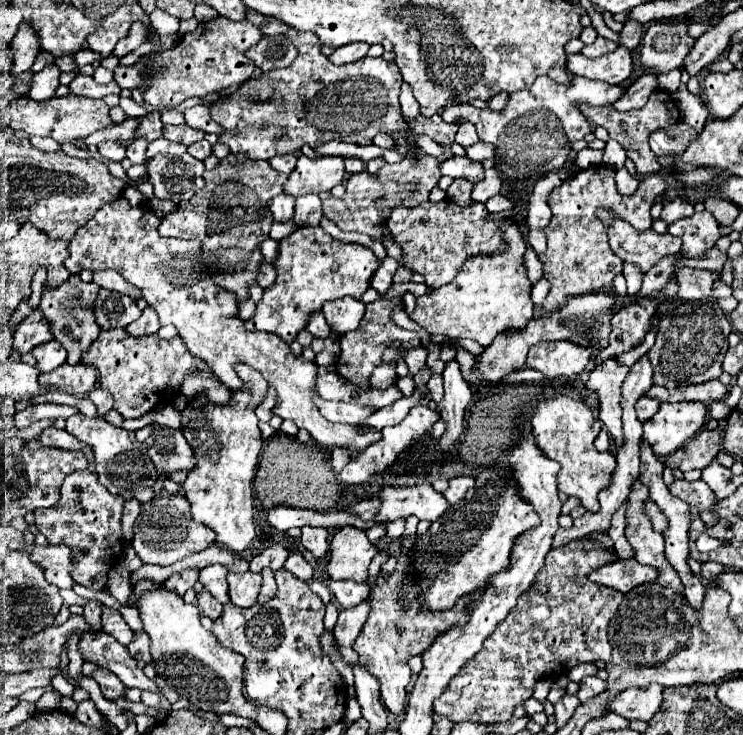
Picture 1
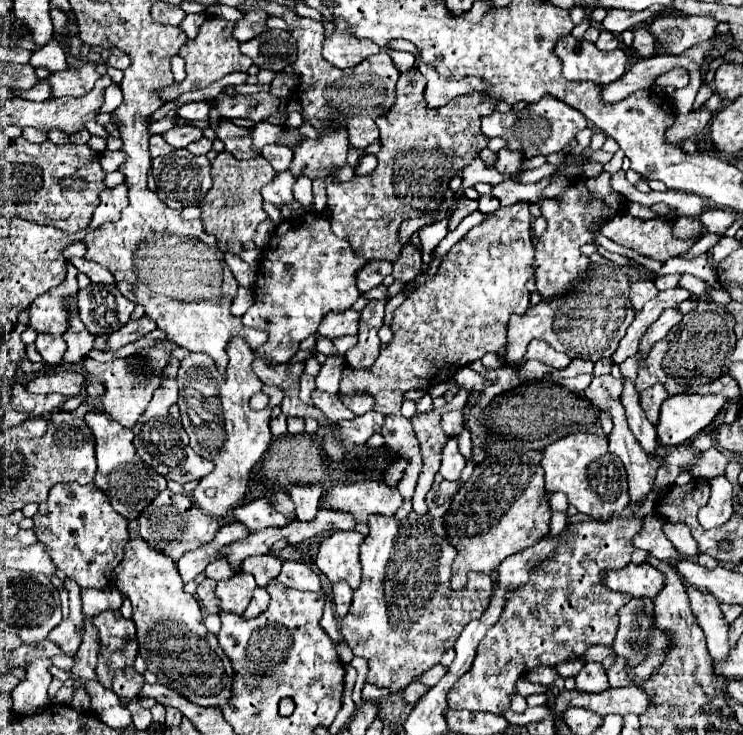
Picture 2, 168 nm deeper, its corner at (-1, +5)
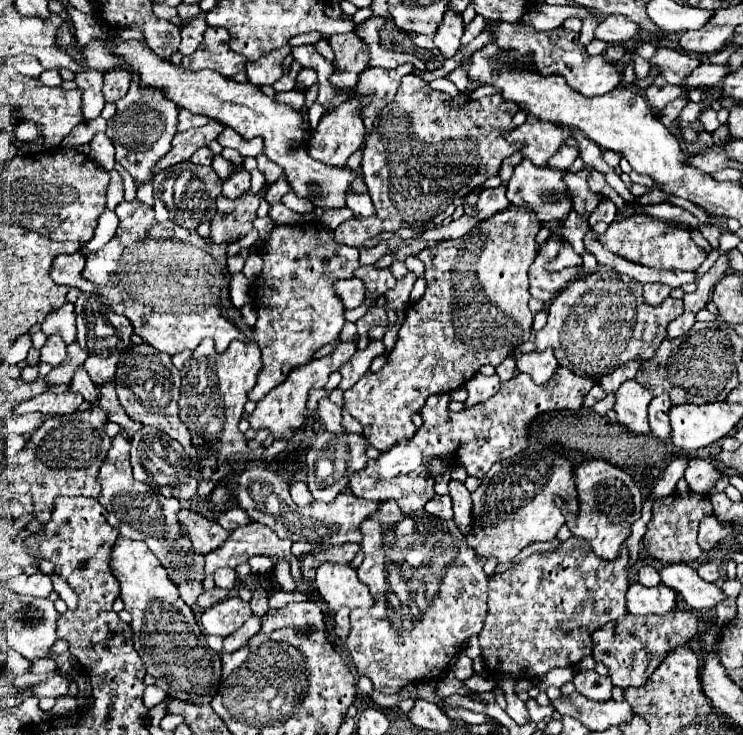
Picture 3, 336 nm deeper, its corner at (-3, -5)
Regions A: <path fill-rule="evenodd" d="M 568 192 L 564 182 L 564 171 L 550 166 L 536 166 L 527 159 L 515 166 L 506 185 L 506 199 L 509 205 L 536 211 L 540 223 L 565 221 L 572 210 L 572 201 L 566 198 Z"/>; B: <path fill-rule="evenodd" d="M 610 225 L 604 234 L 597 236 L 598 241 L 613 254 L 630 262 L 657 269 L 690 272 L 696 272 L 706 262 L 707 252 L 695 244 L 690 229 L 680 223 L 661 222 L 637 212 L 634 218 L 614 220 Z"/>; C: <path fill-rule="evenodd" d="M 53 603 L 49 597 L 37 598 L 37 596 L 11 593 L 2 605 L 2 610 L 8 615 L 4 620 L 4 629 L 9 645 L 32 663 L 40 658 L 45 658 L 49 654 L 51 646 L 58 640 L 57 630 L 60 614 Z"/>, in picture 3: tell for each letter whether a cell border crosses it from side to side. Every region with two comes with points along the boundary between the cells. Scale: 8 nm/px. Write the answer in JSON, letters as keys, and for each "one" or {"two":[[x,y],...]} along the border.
{"A":"one","B":"one","C":"one"}

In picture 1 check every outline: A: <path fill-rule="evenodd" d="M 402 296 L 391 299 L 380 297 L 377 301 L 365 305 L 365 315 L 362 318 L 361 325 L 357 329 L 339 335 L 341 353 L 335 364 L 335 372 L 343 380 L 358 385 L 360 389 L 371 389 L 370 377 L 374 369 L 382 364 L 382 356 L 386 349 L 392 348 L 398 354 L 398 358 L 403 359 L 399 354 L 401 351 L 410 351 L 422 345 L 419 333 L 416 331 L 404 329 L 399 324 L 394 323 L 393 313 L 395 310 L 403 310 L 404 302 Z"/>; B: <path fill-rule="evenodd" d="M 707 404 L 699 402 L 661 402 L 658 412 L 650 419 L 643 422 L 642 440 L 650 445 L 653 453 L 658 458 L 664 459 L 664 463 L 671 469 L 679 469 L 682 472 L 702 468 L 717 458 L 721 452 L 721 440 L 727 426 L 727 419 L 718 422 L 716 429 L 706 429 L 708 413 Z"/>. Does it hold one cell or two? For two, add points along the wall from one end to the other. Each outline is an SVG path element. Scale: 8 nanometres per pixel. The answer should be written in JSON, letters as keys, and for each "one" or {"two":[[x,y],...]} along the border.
{"A":"one","B":{"two":[[704,427],[683,443],[663,458]]}}

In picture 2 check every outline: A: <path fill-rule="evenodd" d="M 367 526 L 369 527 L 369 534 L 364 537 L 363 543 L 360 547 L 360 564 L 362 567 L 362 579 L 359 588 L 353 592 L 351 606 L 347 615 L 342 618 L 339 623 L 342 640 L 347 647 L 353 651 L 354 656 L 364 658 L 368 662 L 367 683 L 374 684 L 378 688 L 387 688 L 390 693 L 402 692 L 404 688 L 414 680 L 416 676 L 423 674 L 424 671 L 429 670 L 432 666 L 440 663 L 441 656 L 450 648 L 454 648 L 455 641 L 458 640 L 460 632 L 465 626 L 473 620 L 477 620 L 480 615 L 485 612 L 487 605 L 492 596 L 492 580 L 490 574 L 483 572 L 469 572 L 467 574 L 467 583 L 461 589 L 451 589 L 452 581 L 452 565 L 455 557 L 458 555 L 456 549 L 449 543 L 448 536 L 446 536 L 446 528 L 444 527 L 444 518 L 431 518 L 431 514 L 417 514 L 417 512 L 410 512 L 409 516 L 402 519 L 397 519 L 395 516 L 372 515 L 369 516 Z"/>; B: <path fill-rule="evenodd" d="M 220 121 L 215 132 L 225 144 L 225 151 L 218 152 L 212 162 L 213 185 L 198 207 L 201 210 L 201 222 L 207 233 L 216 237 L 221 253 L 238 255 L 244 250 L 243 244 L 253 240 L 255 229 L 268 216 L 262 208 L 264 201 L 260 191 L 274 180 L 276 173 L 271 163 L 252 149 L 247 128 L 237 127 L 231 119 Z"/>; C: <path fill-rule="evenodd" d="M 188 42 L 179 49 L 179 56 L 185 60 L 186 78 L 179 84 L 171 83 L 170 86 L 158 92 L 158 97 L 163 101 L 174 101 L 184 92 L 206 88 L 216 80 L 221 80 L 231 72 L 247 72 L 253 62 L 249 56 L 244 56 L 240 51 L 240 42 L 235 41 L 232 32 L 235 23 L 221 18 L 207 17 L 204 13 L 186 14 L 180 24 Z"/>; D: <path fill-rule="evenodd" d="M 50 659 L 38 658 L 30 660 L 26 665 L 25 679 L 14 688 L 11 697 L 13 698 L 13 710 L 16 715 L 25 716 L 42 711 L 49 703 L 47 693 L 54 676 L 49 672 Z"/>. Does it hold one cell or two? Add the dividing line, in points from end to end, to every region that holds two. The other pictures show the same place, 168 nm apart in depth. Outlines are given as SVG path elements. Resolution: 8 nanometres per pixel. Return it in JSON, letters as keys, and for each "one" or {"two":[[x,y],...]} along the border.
{"A":"one","B":{"two":[[225,151],[236,159],[248,159],[258,154]]},"C":{"two":[[207,17],[200,24],[197,34],[188,40]]},"D":"one"}

